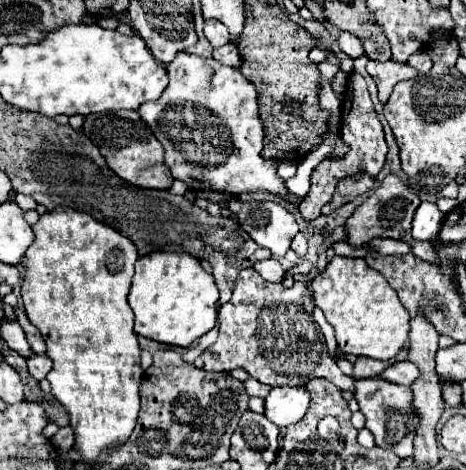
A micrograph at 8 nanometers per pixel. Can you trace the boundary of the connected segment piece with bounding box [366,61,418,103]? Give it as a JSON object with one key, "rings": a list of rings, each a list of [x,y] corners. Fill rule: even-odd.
{"rings":[[[368,61],[366,71],[370,73],[370,77],[374,79],[376,87],[378,87],[378,99],[380,103],[386,103],[394,85],[404,81],[404,79],[412,79],[418,75],[416,69],[404,65],[404,63],[396,63],[396,61]]]}

